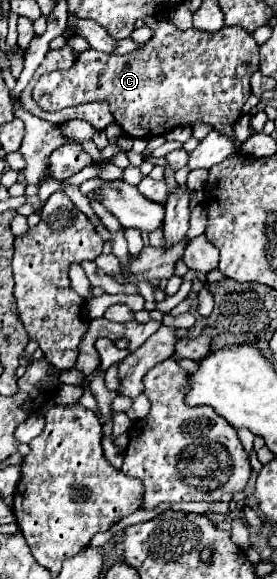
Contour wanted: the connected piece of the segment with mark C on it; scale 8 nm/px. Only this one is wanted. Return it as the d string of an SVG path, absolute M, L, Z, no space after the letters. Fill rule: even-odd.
M146 16L144 22L149 28L153 28L155 34L153 40L145 42L143 48L123 56L105 56L103 52L89 48L77 56L77 64L73 64L73 68L41 76L33 88L33 100L49 112L93 100L105 100L115 122L131 138L155 138L179 124L193 124L195 120L211 124L217 132L229 132L233 136L233 124L239 120L241 108L251 94L249 78L253 72L259 70L259 46L253 36L243 32L243 28L239 26L223 26L213 34L195 28L181 32L171 22L158 21L154 16Z

